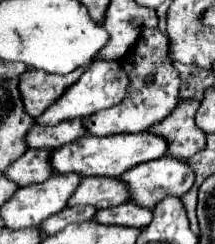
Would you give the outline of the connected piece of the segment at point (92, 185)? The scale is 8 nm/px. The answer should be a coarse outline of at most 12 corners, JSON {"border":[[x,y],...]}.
{"border":[[81,179],[67,201],[117,207],[127,201],[121,179]]}

